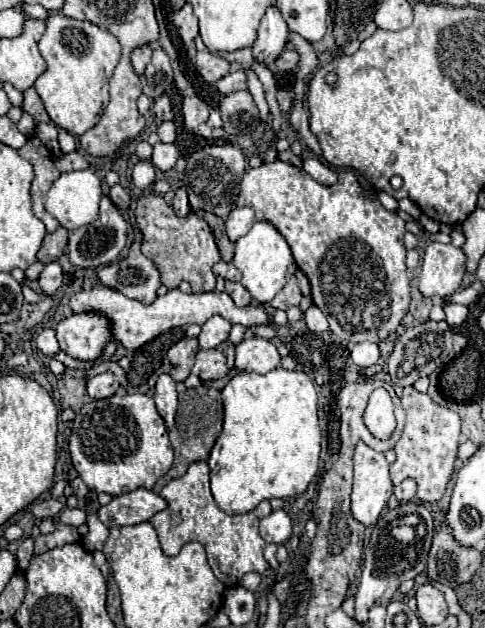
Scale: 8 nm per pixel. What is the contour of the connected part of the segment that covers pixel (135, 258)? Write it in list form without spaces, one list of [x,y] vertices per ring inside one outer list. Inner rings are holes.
[[[134,242],[128,256],[120,262],[100,268],[98,278],[104,286],[140,300],[142,304],[152,304],[158,298],[158,288],[162,286],[160,272],[156,270],[156,264],[142,254],[140,242]]]

